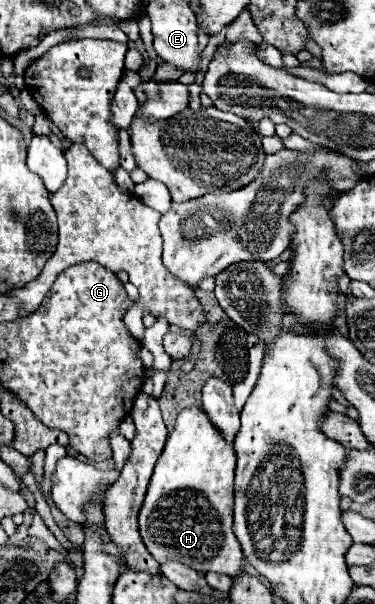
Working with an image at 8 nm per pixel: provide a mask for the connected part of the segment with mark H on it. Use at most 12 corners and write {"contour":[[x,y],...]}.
{"contour":[[182,410],[138,512],[148,552],[244,574],[234,448]]}

